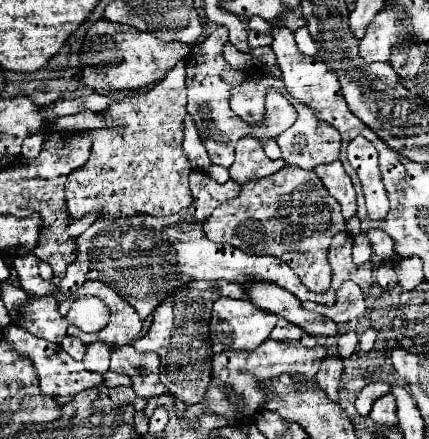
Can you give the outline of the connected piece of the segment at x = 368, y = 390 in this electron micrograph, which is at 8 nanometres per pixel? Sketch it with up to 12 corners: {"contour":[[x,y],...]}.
{"contour":[[369,382],[355,400],[357,412],[367,416],[373,402],[391,390],[389,382]]}

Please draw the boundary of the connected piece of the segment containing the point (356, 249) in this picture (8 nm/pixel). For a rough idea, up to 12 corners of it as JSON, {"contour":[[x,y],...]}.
{"contour":[[361,232],[355,236],[353,262],[365,264],[371,260],[371,246]]}

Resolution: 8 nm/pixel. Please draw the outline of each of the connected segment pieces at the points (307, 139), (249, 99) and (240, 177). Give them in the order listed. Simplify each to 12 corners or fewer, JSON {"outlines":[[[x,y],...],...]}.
{"outlines":[[[295,98],[299,118],[277,138],[283,160],[303,170],[335,162],[341,134]],[[249,76],[233,88],[231,108],[247,124],[265,116],[267,90],[287,98],[281,78]],[[255,138],[235,146],[229,172],[237,184],[271,176],[287,164],[269,160]]]}

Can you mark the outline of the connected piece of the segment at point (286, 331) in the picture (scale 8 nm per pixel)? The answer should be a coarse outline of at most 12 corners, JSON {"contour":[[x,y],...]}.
{"contour":[[279,318],[271,338],[295,340],[307,348],[317,346],[317,338]]}

